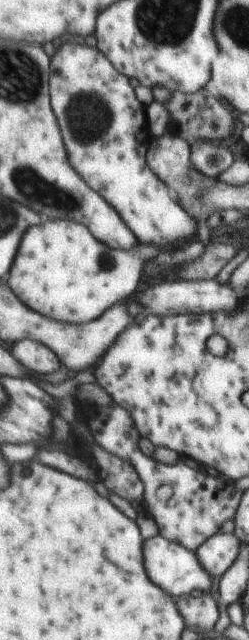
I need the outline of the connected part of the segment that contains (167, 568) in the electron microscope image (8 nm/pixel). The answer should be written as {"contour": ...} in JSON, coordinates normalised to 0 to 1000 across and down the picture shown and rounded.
{"contour":[[[651,836],[574,844],[574,883],[590,902],[695,934],[747,936],[783,920],[863,927],[863,906],[803,886],[783,863],[663,842]]]}

